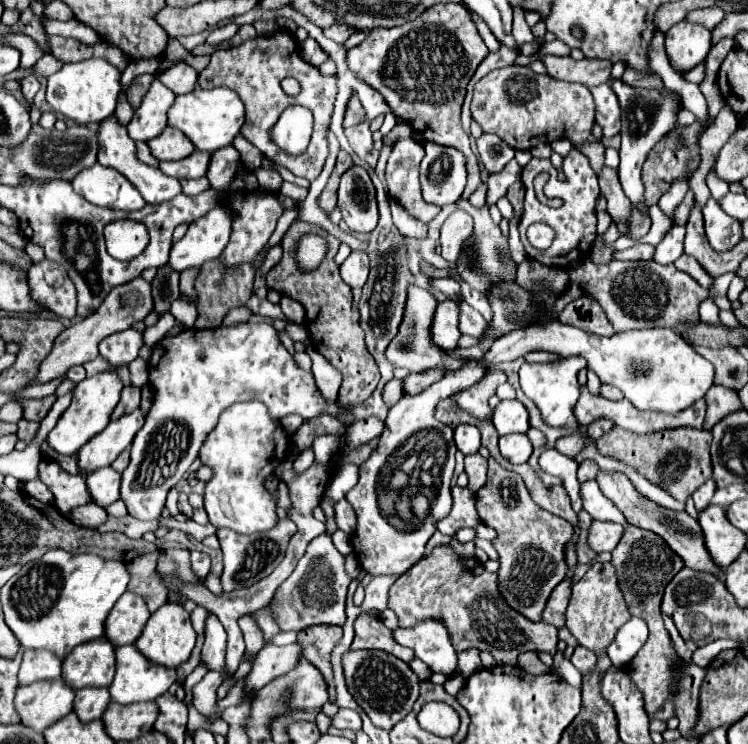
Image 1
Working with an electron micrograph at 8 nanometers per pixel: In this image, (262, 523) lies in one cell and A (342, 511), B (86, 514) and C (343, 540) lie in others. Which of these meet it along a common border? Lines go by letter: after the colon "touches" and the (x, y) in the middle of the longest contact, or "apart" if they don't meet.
A: apart
B: apart
C: apart

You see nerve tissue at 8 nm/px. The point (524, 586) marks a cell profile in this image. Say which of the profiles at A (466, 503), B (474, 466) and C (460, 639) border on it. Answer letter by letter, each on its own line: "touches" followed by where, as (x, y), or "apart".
A: touches (476, 508)
B: touches (486, 475)
C: touches (510, 605)

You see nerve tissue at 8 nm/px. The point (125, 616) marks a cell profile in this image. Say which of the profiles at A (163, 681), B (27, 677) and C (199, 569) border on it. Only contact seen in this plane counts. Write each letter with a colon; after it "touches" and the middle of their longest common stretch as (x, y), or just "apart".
A: touches (124, 645)
B: apart
C: apart

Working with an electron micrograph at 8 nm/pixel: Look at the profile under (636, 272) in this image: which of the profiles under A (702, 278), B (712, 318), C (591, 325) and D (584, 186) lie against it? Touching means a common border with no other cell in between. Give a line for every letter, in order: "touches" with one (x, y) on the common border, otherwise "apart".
A: touches (690, 275)
B: touches (698, 307)
C: touches (602, 310)
D: touches (577, 261)

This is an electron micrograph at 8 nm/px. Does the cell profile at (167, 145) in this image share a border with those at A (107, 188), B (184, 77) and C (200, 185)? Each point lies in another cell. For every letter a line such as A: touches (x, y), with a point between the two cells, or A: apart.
A: apart
B: apart
C: apart

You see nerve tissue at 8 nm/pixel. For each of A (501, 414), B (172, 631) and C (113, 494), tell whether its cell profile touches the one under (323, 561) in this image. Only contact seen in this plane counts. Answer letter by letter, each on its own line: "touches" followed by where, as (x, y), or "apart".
A: apart
B: apart
C: apart

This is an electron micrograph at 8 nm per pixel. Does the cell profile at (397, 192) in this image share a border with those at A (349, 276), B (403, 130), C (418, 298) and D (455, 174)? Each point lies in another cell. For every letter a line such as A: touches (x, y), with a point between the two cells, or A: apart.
A: apart
B: touches (401, 138)
C: apart
D: touches (419, 180)

